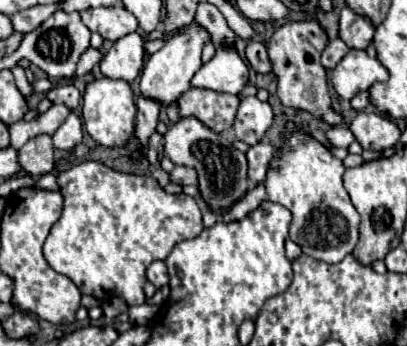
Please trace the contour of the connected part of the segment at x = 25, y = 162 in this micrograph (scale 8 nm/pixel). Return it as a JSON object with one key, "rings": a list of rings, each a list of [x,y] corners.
{"rings":[[[40,134],[36,138],[30,138],[20,150],[18,150],[18,164],[24,172],[30,176],[42,176],[48,174],[54,168],[52,160],[52,138],[46,134]]]}

